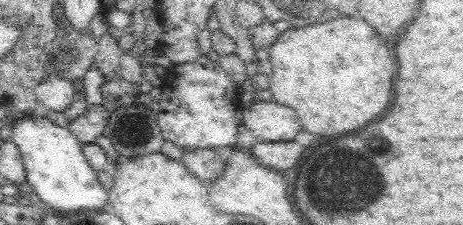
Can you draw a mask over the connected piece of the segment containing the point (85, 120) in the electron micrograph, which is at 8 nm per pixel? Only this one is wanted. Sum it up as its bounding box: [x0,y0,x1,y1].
[69,105,110,143]

